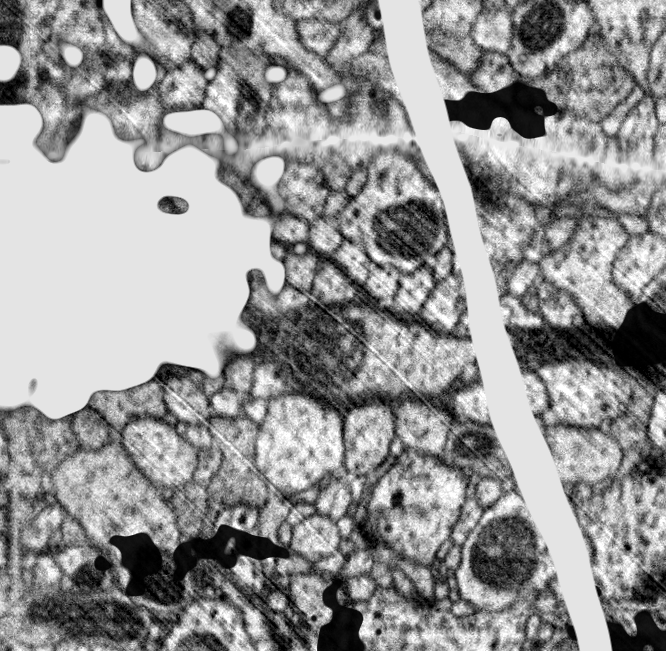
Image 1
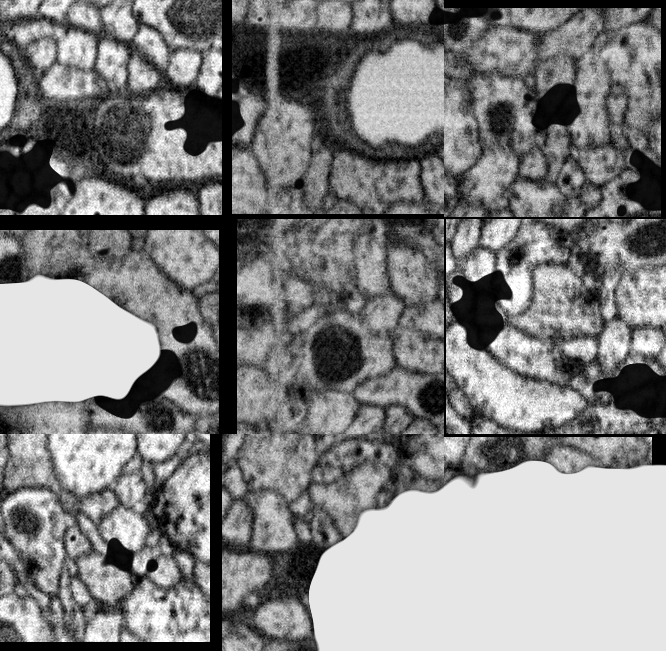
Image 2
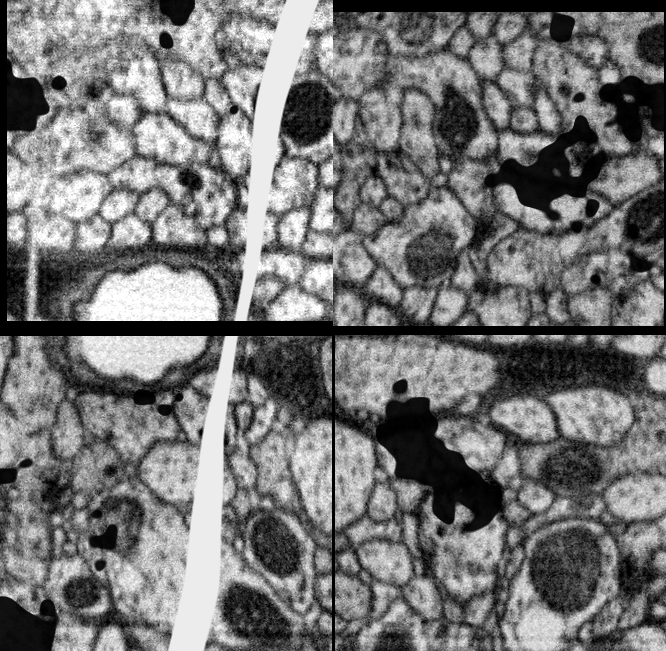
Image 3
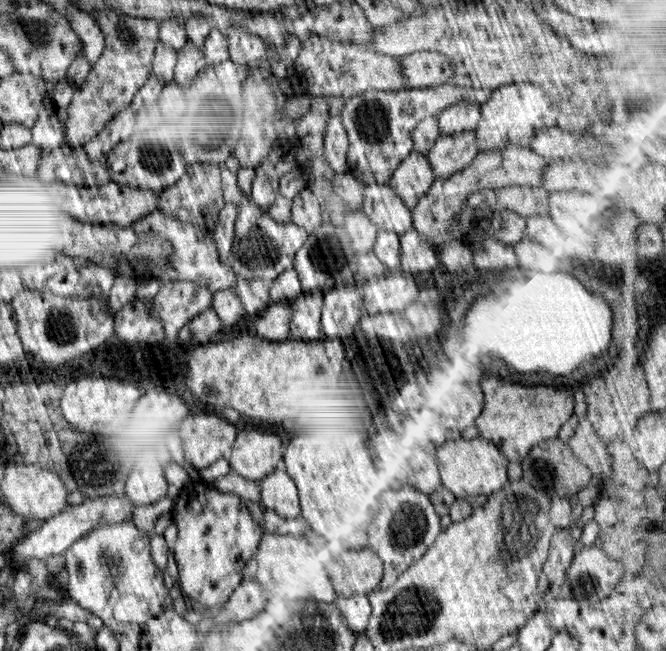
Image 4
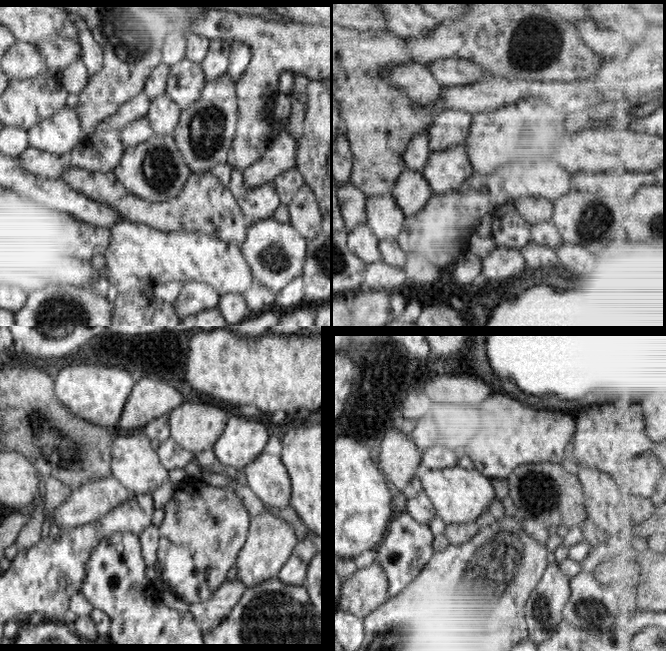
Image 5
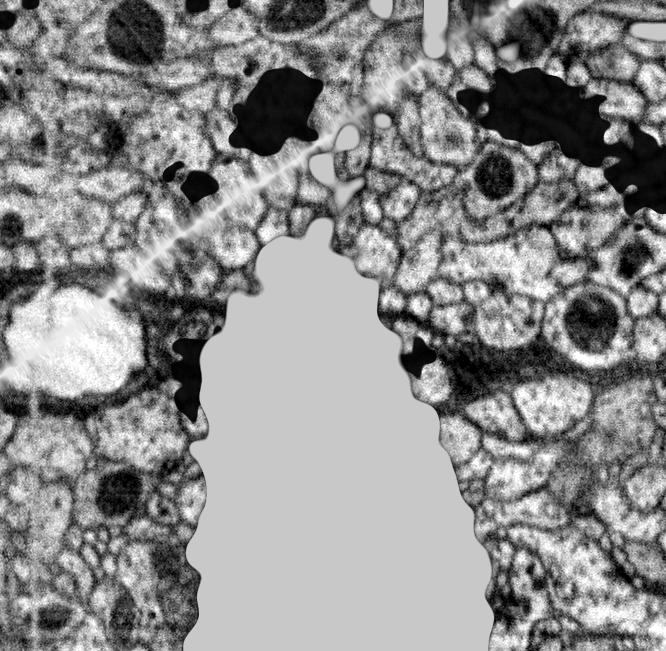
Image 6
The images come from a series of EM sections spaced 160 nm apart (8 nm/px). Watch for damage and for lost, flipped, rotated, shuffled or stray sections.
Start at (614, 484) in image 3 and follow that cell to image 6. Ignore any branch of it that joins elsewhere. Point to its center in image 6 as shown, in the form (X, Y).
(643, 490)

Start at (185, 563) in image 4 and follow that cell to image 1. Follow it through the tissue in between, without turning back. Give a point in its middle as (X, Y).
(413, 507)

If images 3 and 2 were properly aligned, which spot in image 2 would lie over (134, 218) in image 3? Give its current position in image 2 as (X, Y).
(370, 5)

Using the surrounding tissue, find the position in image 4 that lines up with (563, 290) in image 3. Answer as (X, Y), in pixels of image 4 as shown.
(115, 280)

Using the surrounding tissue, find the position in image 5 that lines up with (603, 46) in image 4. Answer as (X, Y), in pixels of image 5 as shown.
(605, 42)

